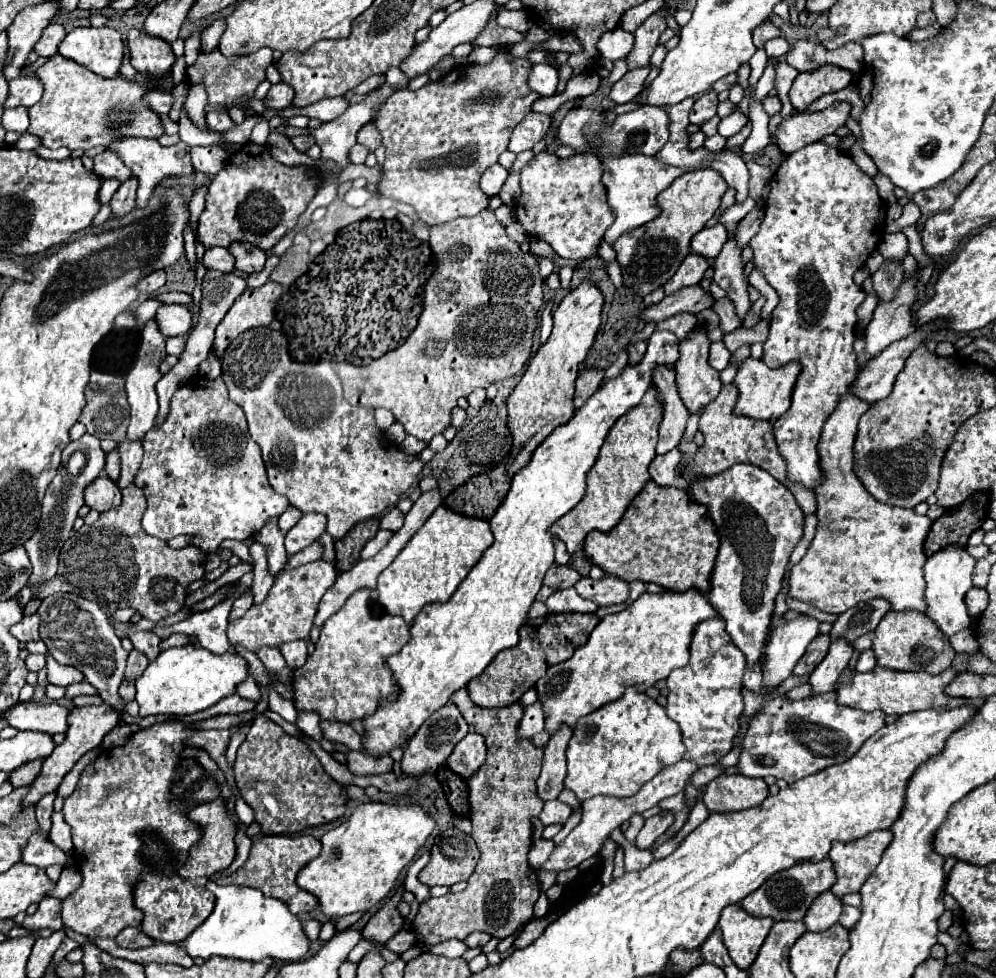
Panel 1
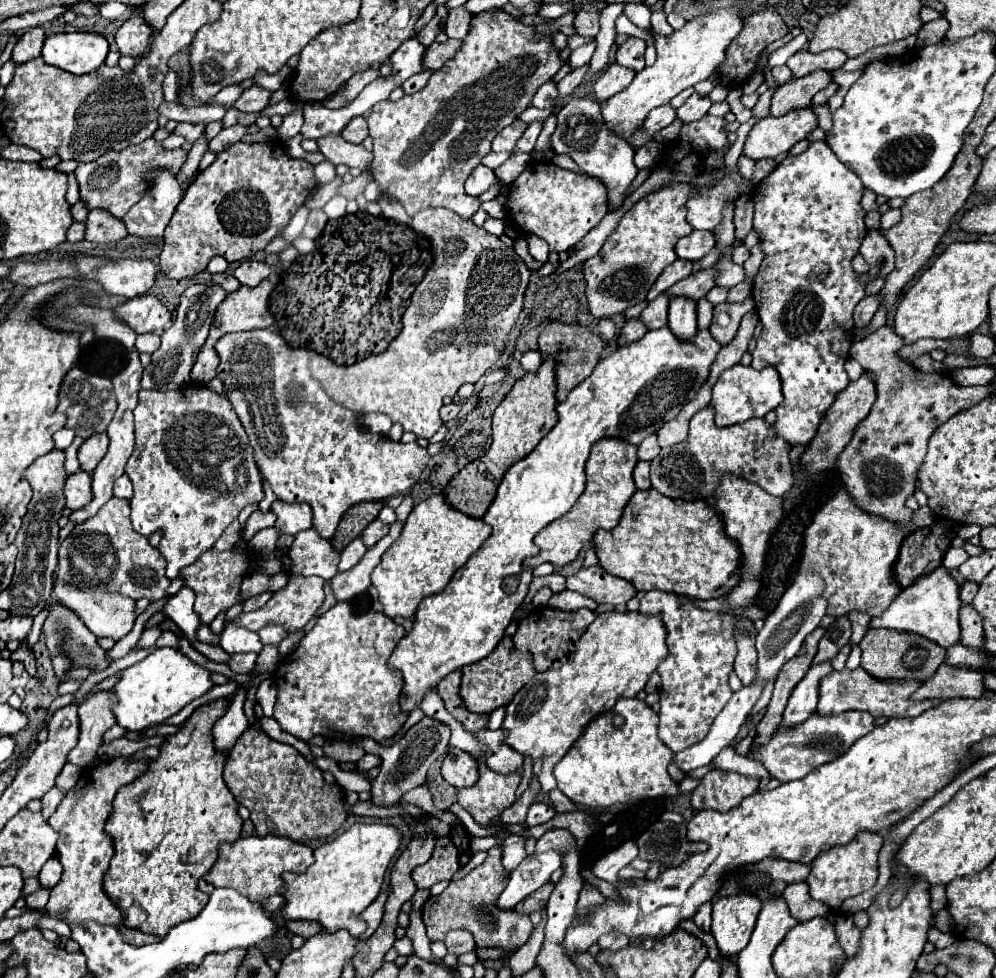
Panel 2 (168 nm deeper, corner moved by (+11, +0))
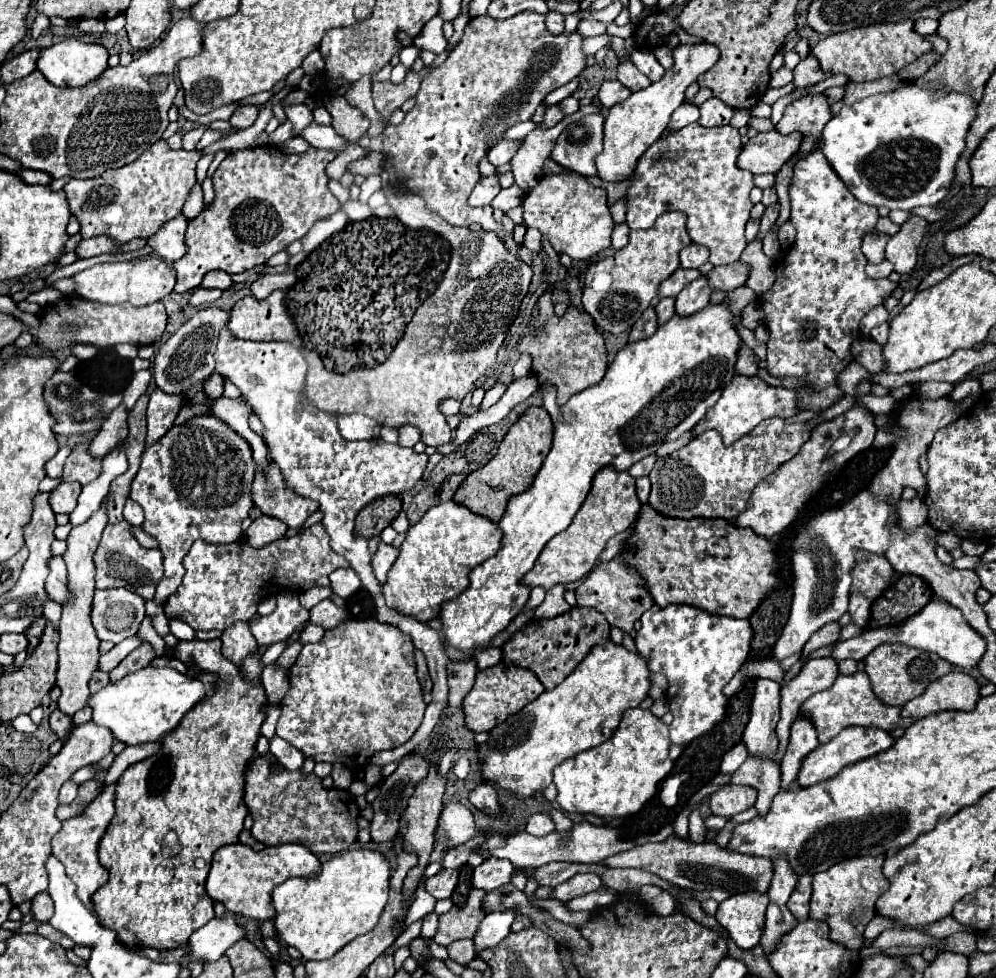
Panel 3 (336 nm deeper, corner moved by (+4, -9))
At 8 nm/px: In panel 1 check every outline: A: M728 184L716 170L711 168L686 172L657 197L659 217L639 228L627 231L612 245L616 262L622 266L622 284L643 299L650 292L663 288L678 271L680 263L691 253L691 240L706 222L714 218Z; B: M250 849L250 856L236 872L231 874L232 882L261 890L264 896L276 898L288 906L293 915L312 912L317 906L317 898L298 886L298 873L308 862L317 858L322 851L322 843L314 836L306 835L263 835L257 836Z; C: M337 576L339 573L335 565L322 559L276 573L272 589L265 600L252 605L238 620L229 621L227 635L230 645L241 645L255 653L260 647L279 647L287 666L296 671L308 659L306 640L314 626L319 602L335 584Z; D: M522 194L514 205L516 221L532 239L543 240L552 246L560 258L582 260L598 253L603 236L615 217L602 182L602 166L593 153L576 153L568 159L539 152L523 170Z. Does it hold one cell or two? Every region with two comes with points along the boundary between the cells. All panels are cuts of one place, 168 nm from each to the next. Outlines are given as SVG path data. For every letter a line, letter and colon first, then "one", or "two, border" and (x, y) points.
A: one
B: one
C: two, border (305, 640), (298, 638), (285, 641), (278, 646)
D: one

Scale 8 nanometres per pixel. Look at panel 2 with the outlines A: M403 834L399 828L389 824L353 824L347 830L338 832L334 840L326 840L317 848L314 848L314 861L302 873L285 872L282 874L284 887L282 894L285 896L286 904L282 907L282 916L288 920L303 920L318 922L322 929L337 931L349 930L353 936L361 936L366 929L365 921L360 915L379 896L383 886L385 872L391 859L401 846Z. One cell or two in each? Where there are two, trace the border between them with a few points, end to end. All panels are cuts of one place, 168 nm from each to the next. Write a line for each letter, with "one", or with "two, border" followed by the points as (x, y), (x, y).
A: one

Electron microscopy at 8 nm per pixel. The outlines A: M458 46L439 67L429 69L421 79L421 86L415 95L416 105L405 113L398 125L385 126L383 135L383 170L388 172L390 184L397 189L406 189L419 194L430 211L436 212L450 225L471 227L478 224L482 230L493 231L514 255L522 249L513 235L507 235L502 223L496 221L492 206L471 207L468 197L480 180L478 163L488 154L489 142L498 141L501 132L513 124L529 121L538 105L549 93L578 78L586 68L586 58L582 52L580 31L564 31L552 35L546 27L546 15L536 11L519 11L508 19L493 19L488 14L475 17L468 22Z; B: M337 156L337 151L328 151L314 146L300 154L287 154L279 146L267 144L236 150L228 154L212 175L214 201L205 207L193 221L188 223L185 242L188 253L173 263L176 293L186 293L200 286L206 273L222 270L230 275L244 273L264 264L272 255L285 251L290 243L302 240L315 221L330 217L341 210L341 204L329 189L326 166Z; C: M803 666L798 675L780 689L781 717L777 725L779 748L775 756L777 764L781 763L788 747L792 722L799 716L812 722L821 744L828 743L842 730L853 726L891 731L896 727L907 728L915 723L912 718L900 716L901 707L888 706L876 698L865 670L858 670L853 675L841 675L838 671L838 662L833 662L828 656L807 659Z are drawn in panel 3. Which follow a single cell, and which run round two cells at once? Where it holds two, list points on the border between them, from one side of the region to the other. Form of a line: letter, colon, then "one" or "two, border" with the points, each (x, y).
A: one
B: one
C: two, border (839, 674), (830, 686), (812, 694), (799, 707), (797, 711), (798, 716)

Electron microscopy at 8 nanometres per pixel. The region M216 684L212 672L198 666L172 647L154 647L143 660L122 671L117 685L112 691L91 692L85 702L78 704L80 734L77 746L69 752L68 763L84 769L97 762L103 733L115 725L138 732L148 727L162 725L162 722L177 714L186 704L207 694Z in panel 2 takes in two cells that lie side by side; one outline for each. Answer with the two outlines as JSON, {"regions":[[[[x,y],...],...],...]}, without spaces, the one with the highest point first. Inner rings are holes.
{"regions":[[[[154,647],[143,660],[123,670],[112,689],[114,697],[117,697],[117,705],[113,707],[116,723],[133,732],[143,732],[148,727],[162,725],[162,722],[177,714],[186,704],[207,694],[215,685],[212,672],[198,666],[180,650]]],[[[112,691],[91,692],[85,702],[78,704],[80,734],[77,746],[69,752],[68,763],[84,769],[97,762],[103,733],[116,724],[113,707],[117,697]]]]}

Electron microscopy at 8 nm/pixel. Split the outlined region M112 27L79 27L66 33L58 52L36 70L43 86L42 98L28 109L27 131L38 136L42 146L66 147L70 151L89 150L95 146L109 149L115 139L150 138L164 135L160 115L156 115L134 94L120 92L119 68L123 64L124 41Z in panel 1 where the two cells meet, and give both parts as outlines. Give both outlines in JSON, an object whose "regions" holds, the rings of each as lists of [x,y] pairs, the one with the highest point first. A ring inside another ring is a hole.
{"regions":[[[[79,27],[66,33],[57,54],[103,78],[114,78],[123,64],[124,41],[120,31],[112,27]]],[[[54,54],[47,59],[35,72],[43,86],[42,98],[27,108],[27,131],[38,136],[45,148],[66,147],[70,151],[86,151],[103,146],[109,149],[115,139],[131,137],[158,140],[165,134],[160,115],[145,106],[140,98],[134,100],[134,94],[120,92],[120,76],[103,78],[61,54]]]]}

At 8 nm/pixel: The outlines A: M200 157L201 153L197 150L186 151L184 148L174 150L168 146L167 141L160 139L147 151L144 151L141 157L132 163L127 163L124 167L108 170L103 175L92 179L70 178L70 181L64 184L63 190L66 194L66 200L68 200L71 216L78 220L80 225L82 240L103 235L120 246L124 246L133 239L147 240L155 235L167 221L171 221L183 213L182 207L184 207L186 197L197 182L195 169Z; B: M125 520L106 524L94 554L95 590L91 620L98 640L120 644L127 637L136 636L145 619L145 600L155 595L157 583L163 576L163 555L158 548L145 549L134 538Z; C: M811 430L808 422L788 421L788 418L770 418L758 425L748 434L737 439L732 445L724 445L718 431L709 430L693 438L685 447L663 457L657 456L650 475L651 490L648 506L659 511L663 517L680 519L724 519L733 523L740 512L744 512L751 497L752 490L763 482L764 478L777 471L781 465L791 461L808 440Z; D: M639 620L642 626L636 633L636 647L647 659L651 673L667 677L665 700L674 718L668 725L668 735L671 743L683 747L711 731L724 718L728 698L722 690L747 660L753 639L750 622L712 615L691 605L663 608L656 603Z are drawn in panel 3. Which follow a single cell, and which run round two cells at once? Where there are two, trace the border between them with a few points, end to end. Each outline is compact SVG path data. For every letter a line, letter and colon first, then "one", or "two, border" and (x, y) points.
A: one
B: two, border (95, 588), (125, 586), (136, 591), (144, 600)
C: one
D: one

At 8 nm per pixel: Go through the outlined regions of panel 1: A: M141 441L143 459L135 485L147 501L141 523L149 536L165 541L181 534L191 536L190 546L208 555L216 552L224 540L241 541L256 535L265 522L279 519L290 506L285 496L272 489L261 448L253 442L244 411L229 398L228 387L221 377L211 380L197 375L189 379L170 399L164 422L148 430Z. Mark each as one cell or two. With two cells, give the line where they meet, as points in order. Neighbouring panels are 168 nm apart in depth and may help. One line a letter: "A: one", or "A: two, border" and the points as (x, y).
A: one

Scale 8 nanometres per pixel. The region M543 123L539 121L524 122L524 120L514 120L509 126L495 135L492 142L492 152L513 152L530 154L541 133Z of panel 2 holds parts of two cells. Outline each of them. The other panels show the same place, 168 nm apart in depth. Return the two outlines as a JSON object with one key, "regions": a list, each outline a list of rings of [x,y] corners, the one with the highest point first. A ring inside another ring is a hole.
{"regions":[[[[520,118],[514,120],[509,126],[505,126],[495,135],[492,142],[492,152],[513,152],[514,146],[525,133],[527,127],[529,127],[529,123],[520,120]]],[[[539,121],[529,123],[529,127],[525,130],[525,133],[522,134],[517,144],[514,146],[516,153],[527,153],[530,154],[534,150],[534,146],[541,133],[543,123]]]]}

